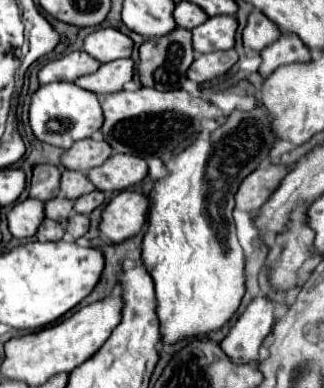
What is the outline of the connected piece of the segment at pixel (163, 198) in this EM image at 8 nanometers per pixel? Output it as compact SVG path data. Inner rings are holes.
M262 105L250 111L232 111L208 137L196 137L184 151L164 161L166 175L154 183L148 211L148 231L142 241L142 261L154 279L156 315L162 327L162 343L176 343L184 337L210 333L222 327L238 309L244 295L244 253L232 219L234 193L264 159L278 137L272 131L272 117Z

